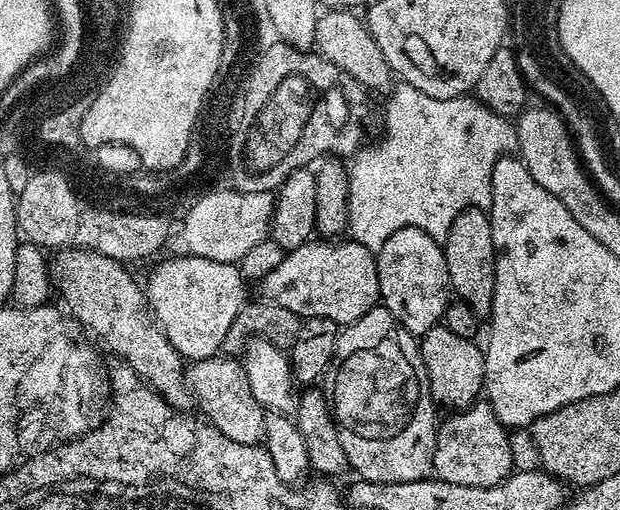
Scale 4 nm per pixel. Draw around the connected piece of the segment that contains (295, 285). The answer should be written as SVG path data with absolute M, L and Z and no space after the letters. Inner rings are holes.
M311 241L295 251L283 254L280 265L260 281L267 300L292 309L299 319L324 317L333 323L354 323L364 313L379 306L380 277L378 260L371 248L363 243L345 241Z

